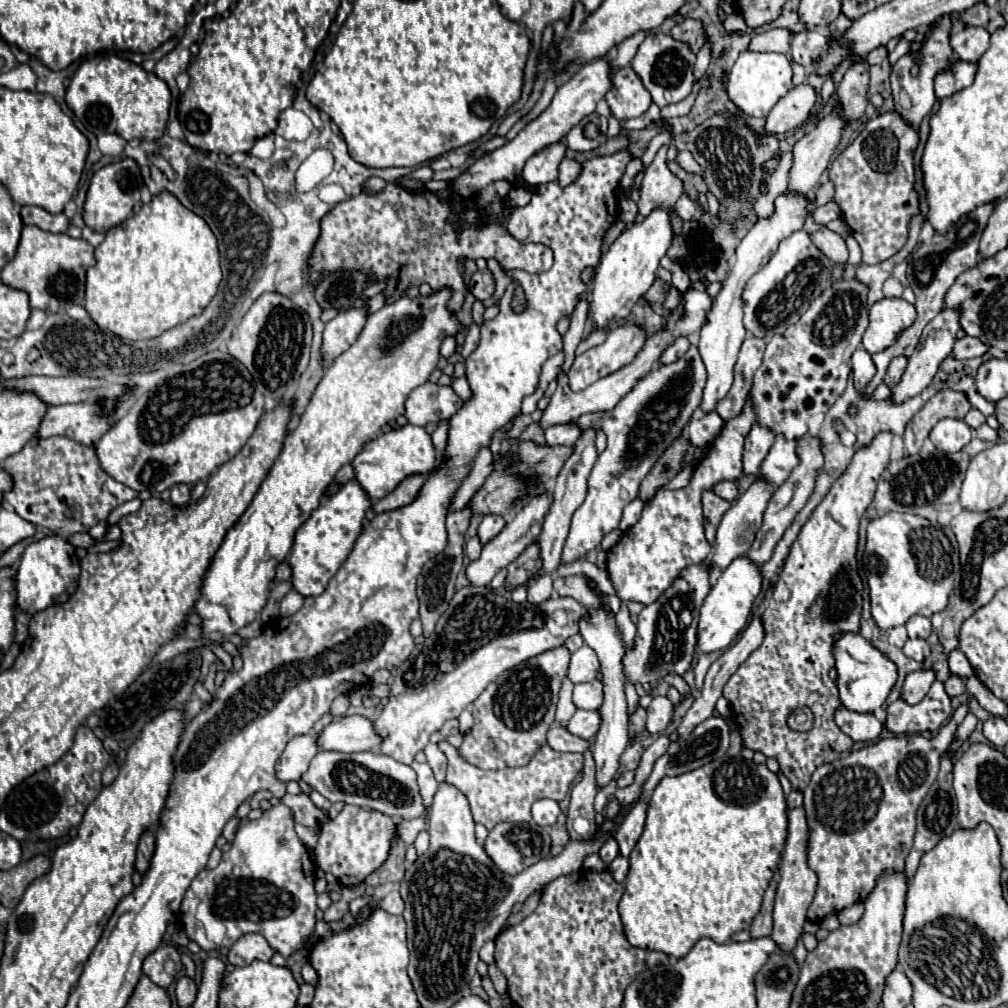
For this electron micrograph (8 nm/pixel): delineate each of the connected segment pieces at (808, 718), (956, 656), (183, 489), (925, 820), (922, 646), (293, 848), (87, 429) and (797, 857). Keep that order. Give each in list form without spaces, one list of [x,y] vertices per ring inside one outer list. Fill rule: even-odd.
[[[803,707],[803,709],[793,711],[793,713],[787,717],[787,725],[789,725],[793,731],[809,731],[809,729],[813,727],[813,713],[811,713],[811,709]]]
[[[955,649],[955,651],[949,655],[949,671],[951,671],[953,675],[957,675],[957,677],[963,677],[963,679],[967,679],[969,675],[973,675],[973,669],[971,669],[967,657],[965,657],[959,649]]]
[[[175,485],[175,487],[171,487],[171,503],[177,505],[177,507],[187,505],[189,503],[189,495],[191,495],[191,491],[189,491],[187,485]]]
[[[945,753],[941,757],[941,769],[939,769],[937,781],[931,785],[931,789],[929,789],[927,797],[923,799],[923,803],[919,807],[919,813],[917,813],[915,843],[913,843],[911,853],[907,857],[907,863],[905,863],[905,875],[911,879],[913,873],[917,871],[917,865],[919,865],[919,859],[923,857],[923,853],[933,849],[933,845],[937,845],[937,841],[941,841],[943,837],[947,837],[955,829],[957,829],[957,799],[955,799],[955,793],[953,793],[953,761]]]
[[[907,639],[903,653],[915,661],[923,661],[929,657],[929,645],[925,639]]]
[[[283,803],[263,811],[255,821],[247,821],[235,833],[235,841],[229,851],[223,853],[221,863],[215,869],[203,869],[187,889],[181,903],[181,923],[191,941],[197,941],[203,951],[219,949],[207,939],[203,925],[195,919],[195,911],[203,899],[213,903],[211,911],[223,919],[227,933],[223,947],[231,947],[245,933],[259,933],[267,943],[289,959],[297,953],[305,939],[315,929],[317,893],[313,887],[313,863],[309,851],[299,841],[293,829],[291,809]],[[307,861],[307,875],[303,863]]]
[[[97,403],[57,405],[45,411],[39,423],[39,437],[65,435],[83,445],[95,445],[99,437],[111,427],[111,417],[103,417]]]
[[[795,807],[789,811],[789,837],[785,841],[785,849],[779,863],[779,883],[775,893],[775,909],[773,909],[773,941],[781,947],[781,951],[793,951],[797,939],[801,937],[803,923],[807,921],[807,909],[815,897],[817,875],[807,865],[807,847],[809,847],[809,827],[805,819],[805,809]]]

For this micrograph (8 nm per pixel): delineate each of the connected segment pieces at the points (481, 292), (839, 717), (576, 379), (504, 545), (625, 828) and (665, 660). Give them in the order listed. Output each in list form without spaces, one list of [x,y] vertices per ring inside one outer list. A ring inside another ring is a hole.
[[[489,269],[485,271],[475,271],[473,273],[473,279],[471,279],[471,293],[483,301],[483,299],[489,299],[495,291],[495,279],[491,275]]]
[[[843,705],[835,709],[835,723],[853,741],[873,741],[883,729],[881,721],[873,713],[853,713]]]
[[[627,321],[625,325],[619,325],[619,327],[611,329],[611,333],[609,333],[609,337],[607,337],[607,341],[603,345],[587,349],[583,355],[575,357],[575,361],[573,361],[571,369],[569,369],[569,387],[573,391],[587,389],[589,385],[593,385],[593,381],[597,381],[601,377],[607,377],[609,373],[615,373],[621,367],[629,365],[637,357],[637,353],[643,349],[645,339],[647,339],[645,327],[635,323],[635,321]]]
[[[539,495],[523,503],[521,507],[517,507],[517,517],[511,523],[507,523],[505,529],[497,537],[493,537],[489,543],[483,545],[481,557],[477,561],[469,561],[469,565],[465,567],[465,575],[469,583],[477,587],[487,587],[499,569],[507,567],[513,559],[517,559],[537,539],[541,525],[543,525],[543,517],[549,511],[549,505],[551,505],[551,499],[547,495]]]
[[[637,801],[631,807],[631,811],[625,815],[625,819],[621,821],[619,829],[613,835],[619,843],[621,855],[629,857],[631,849],[637,845],[637,841],[643,833],[643,827],[645,827],[645,817],[647,817],[647,801]]]
[[[691,565],[655,603],[643,607],[637,621],[635,649],[627,649],[623,657],[625,681],[641,683],[645,689],[651,689],[653,683],[667,673],[683,675],[691,667],[691,659],[697,645],[699,609],[709,589],[709,565]]]

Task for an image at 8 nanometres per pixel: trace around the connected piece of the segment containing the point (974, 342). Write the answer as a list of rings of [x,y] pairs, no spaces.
[[[963,337],[955,341],[951,355],[955,359],[973,359],[973,357],[981,357],[985,351],[987,351],[987,345],[983,345],[979,339]]]

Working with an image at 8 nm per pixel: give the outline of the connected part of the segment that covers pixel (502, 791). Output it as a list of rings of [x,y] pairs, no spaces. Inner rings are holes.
[[[439,741],[437,745],[449,761],[447,783],[457,787],[469,799],[473,821],[485,825],[487,829],[493,829],[497,823],[503,823],[503,821],[513,821],[513,823],[529,821],[531,805],[537,799],[547,797],[553,801],[561,801],[569,793],[575,777],[583,769],[583,755],[581,753],[559,753],[559,751],[553,751],[551,747],[541,747],[531,757],[531,761],[523,767],[485,771],[475,765],[469,765],[457,753],[457,747],[453,747],[451,743]]]

